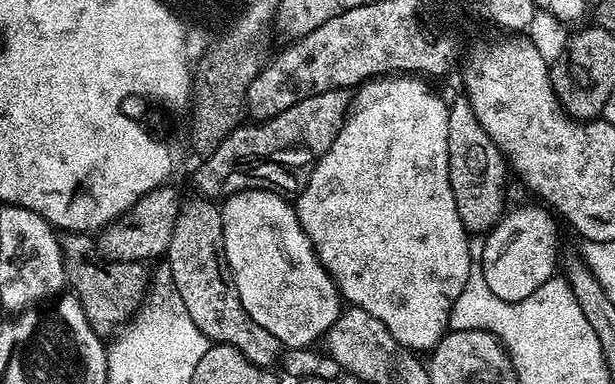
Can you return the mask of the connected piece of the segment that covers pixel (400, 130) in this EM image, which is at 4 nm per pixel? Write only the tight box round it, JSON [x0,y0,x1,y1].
[296,74,472,354]

